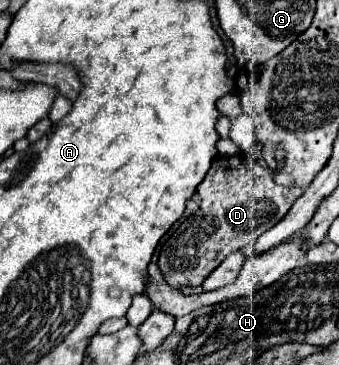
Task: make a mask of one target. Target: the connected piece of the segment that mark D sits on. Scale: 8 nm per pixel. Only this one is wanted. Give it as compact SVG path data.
M251 153L213 161L209 173L197 187L201 205L195 215L187 217L175 233L163 243L159 253L159 269L171 287L201 285L203 279L231 253L253 245L261 233L277 225L291 209L297 197L303 195L299 187L283 187L273 181L269 167L261 165Z

